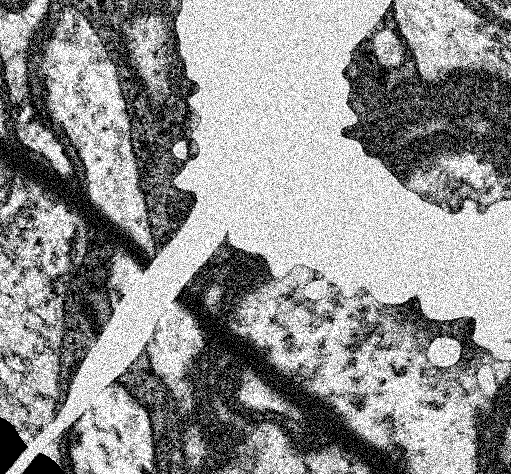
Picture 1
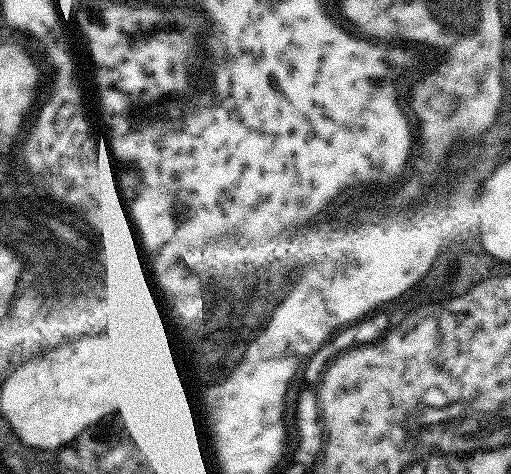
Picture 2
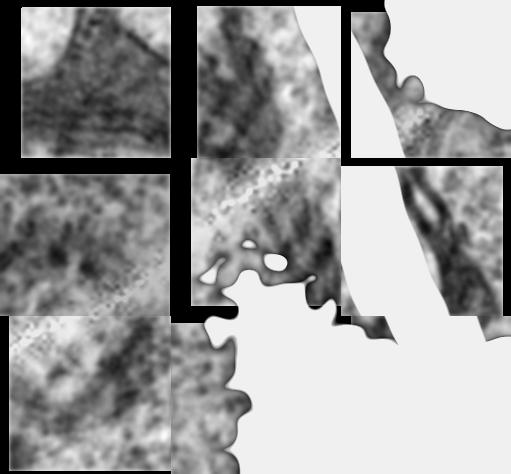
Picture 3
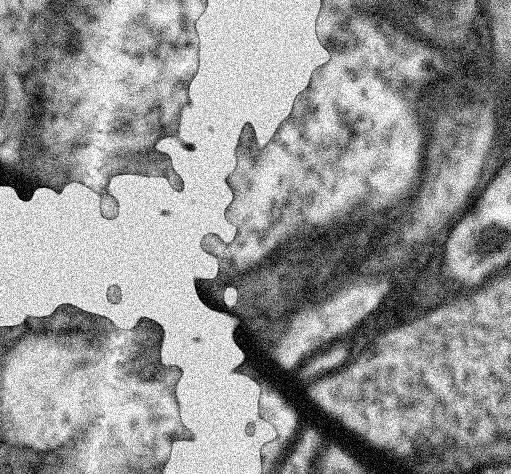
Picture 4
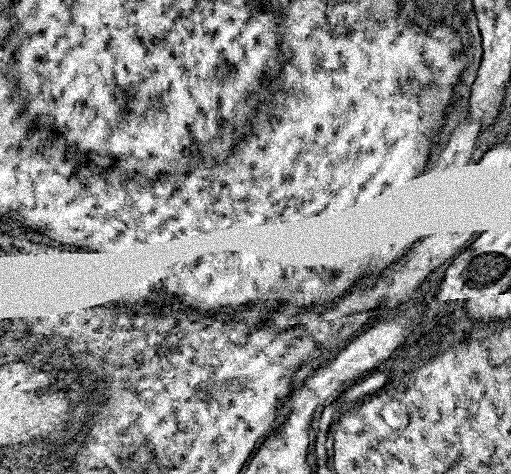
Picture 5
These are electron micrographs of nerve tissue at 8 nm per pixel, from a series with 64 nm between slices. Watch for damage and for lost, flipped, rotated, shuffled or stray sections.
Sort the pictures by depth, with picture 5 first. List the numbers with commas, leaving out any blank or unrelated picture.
5, 4, 3, 2, 1

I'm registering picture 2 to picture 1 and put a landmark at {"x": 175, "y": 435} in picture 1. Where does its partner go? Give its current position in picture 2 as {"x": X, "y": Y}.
{"x": 462, "y": 175}

